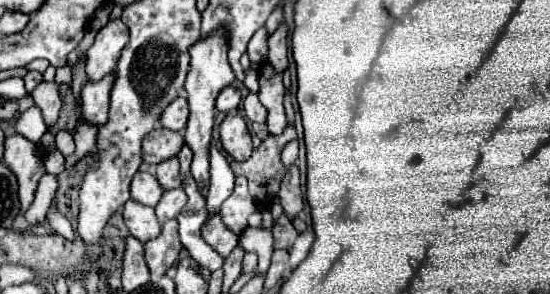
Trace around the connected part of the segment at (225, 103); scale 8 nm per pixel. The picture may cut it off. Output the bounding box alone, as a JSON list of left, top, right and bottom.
[217,84,241,114]

